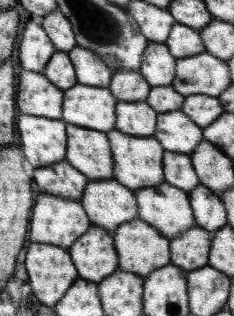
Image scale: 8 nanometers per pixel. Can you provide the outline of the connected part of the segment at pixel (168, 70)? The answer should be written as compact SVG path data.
M150 42L139 70L151 87L171 86L177 76L177 58L167 45Z

